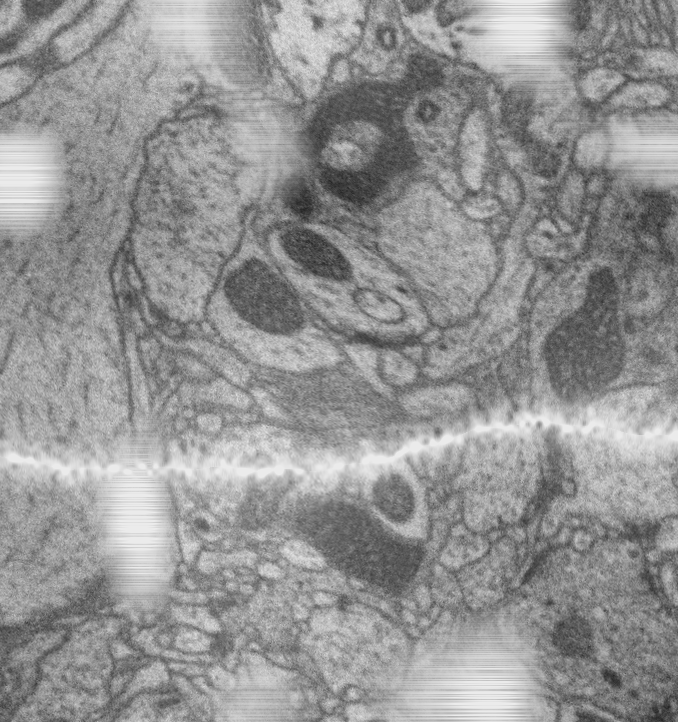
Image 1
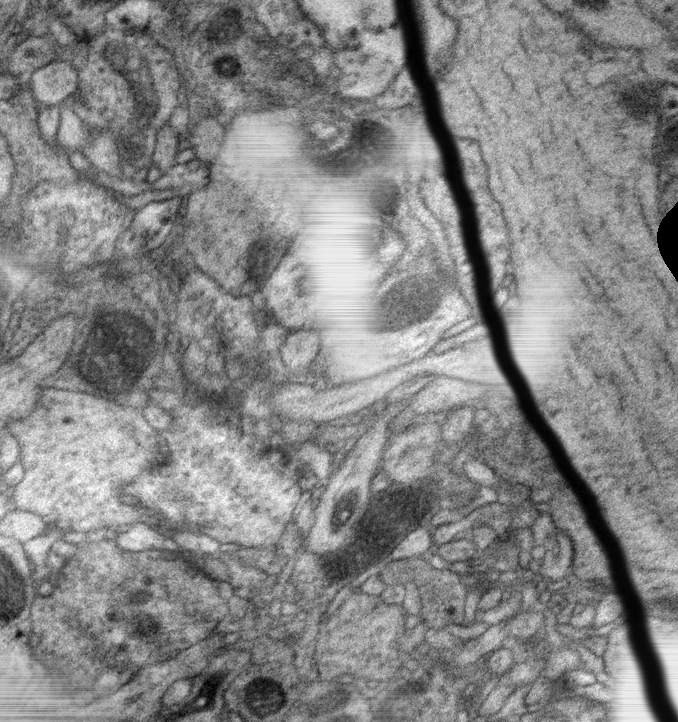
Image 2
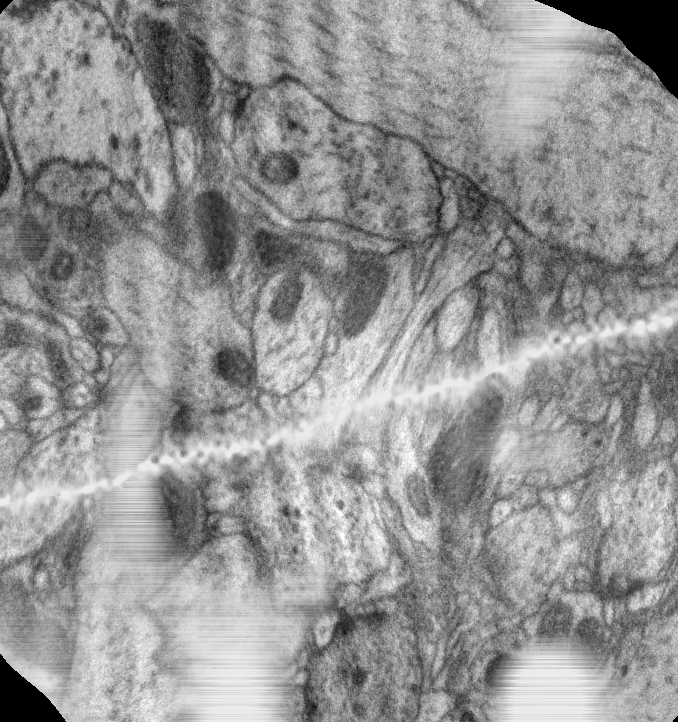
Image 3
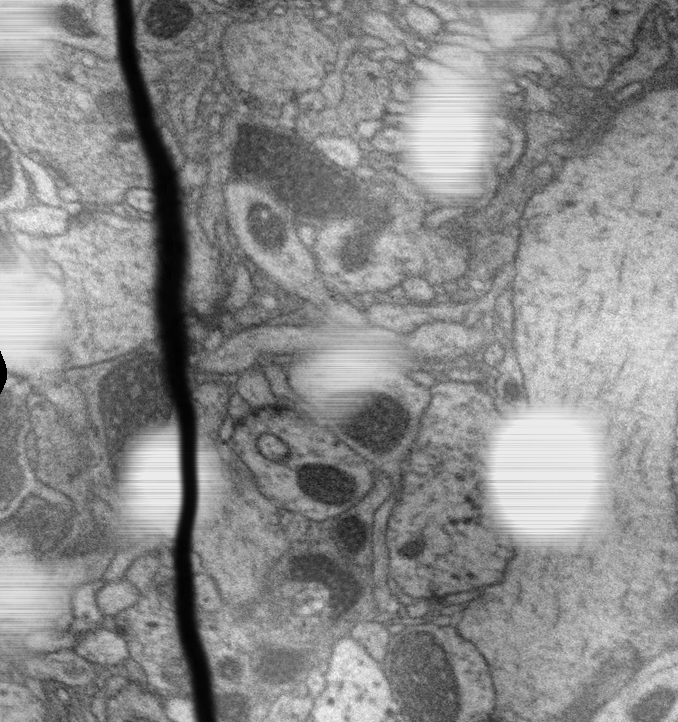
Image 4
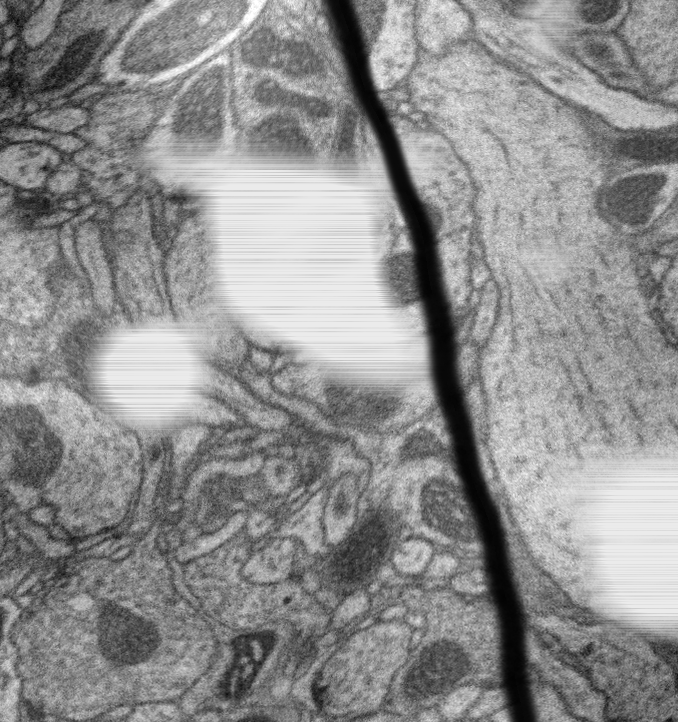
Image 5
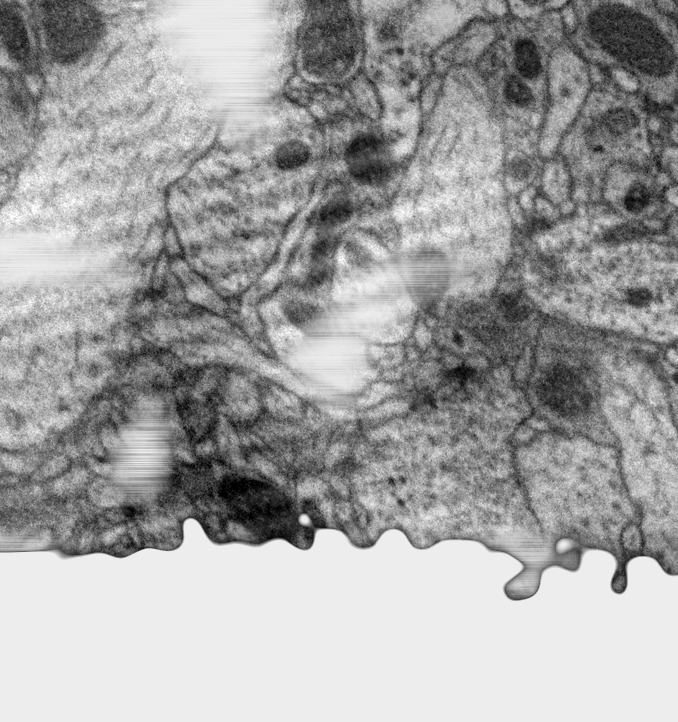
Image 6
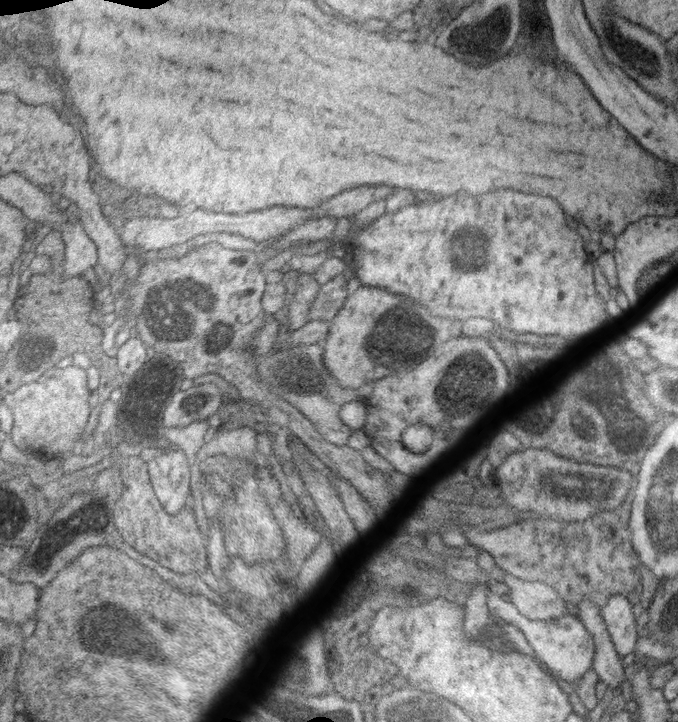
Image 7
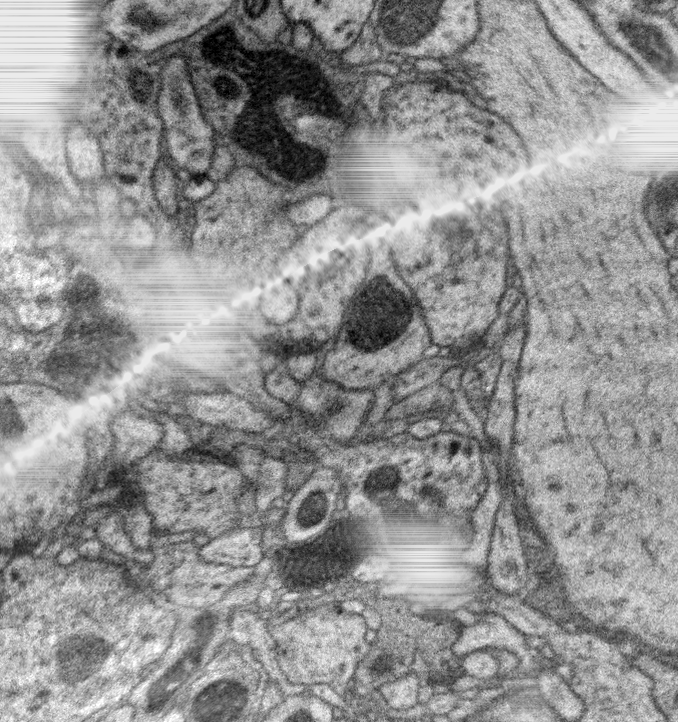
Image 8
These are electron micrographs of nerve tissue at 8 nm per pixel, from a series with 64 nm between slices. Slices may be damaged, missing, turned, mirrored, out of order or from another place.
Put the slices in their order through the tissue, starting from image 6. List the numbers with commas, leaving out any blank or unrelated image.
6, 3, 2, 4, 1, 8, 7, 5

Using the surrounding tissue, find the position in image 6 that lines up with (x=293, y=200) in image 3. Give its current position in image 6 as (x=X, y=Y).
(x=305, y=186)

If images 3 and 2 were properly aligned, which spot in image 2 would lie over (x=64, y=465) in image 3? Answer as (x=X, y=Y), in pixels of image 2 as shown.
(x=77, y=214)

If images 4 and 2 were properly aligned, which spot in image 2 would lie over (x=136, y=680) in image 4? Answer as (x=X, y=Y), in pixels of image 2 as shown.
(x=81, y=47)

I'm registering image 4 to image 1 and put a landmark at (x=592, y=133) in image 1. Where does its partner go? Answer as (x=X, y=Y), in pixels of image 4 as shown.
(x=116, y=604)

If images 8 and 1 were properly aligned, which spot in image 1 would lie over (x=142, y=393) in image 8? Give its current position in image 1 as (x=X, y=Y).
(x=520, y=388)

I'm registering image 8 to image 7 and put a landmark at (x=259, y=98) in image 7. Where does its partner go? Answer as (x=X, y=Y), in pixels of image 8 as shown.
(x=611, y=414)

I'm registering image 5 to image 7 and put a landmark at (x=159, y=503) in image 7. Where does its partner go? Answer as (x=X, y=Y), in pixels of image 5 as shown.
(x=254, y=581)

